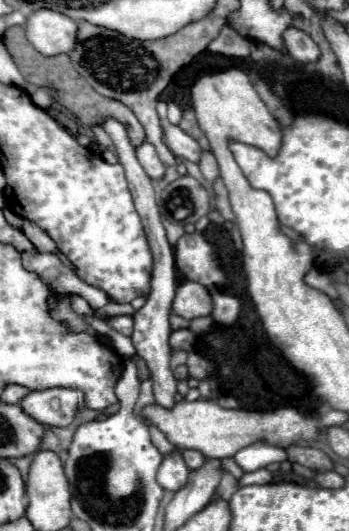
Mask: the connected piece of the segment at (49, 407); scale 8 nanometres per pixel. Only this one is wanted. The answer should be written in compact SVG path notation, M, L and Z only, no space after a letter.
M76 389L32 391L20 405L30 417L46 427L68 427L84 409L84 393Z

